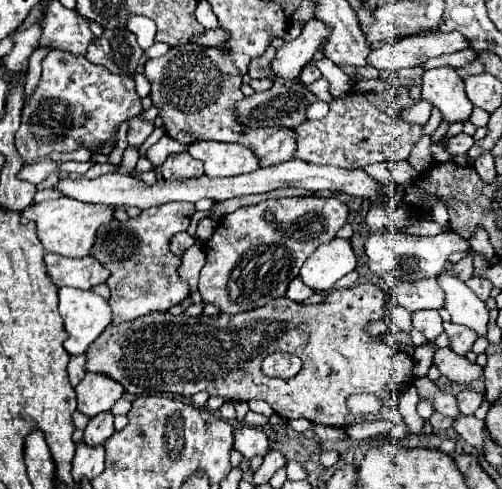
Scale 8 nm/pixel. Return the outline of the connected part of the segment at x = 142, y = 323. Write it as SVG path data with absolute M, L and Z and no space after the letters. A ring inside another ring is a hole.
M357 285L353 289L333 289L323 303L317 303L317 305L299 305L287 297L281 297L281 299L275 299L273 303L265 305L265 307L257 307L257 309L251 309L251 311L245 311L245 313L239 313L239 315L227 315L227 313L219 313L219 315L213 315L213 317L207 317L207 315L199 315L199 317L187 317L187 315L171 315L171 313L151 313L151 315L143 315L143 317L137 317L135 321L127 321L127 323L119 323L119 325L109 325L93 343L93 347L89 347L89 351L85 353L87 355L87 363L85 363L85 371L91 371L91 373L103 373L115 381L119 381L127 393L131 395L145 395L145 393L173 393L173 395L195 395L199 391L207 391L209 395L213 397L225 397L227 401L251 401L251 399L263 399L267 401L273 411L283 417L283 419L307 419L311 423L321 423L321 425L327 425L327 427L349 427L353 423L363 423L363 421L375 421L375 419L389 419L387 413L391 413L391 405L395 403L395 397L391 397L389 393L385 393L385 385L389 381L393 381L399 389L405 389L407 387L407 381L411 381L411 359L389 347L387 343L373 343L369 339L369 335L363 331L365 323L373 321L373 319L381 319L383 313L385 313L385 305L387 305L387 293L375 285ZM275 351L287 351L287 353L295 353L301 361L303 361L303 367L301 371L293 377L293 379L271 379L267 377L263 371L261 371L261 361L269 355L269 353L275 353ZM353 393L371 393L375 395L377 399L383 401L383 409L379 413L369 413L369 415L353 415L349 413L347 409L347 397L353 395Z

